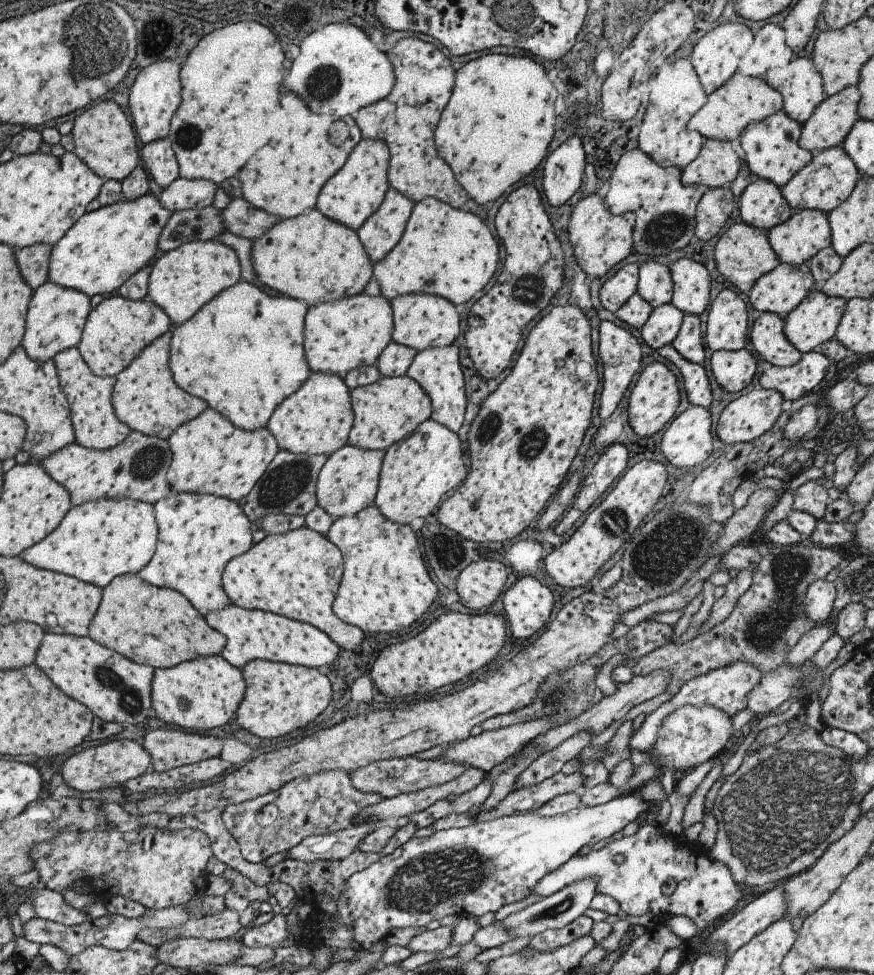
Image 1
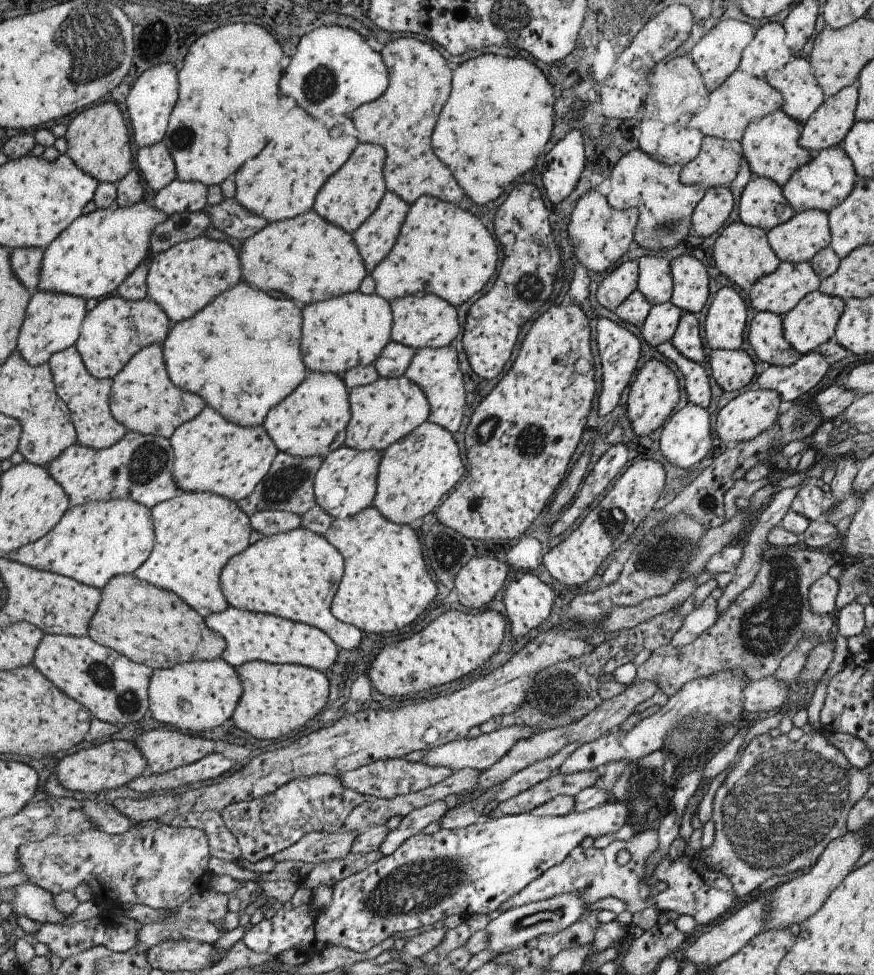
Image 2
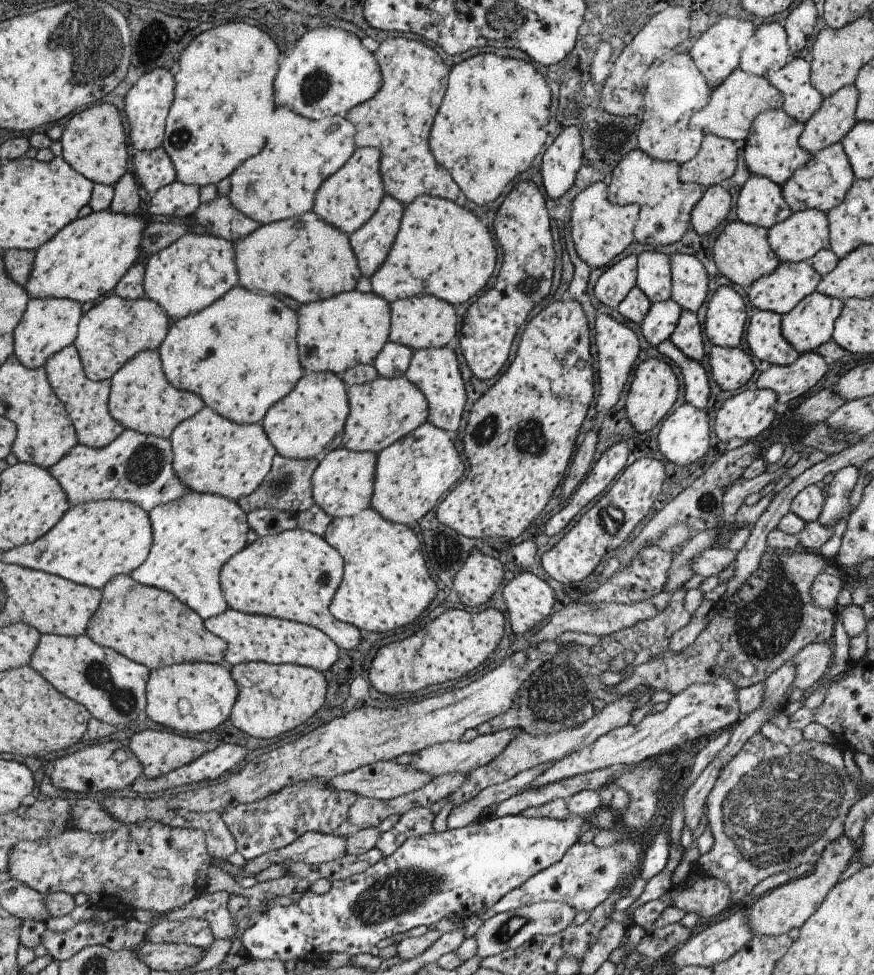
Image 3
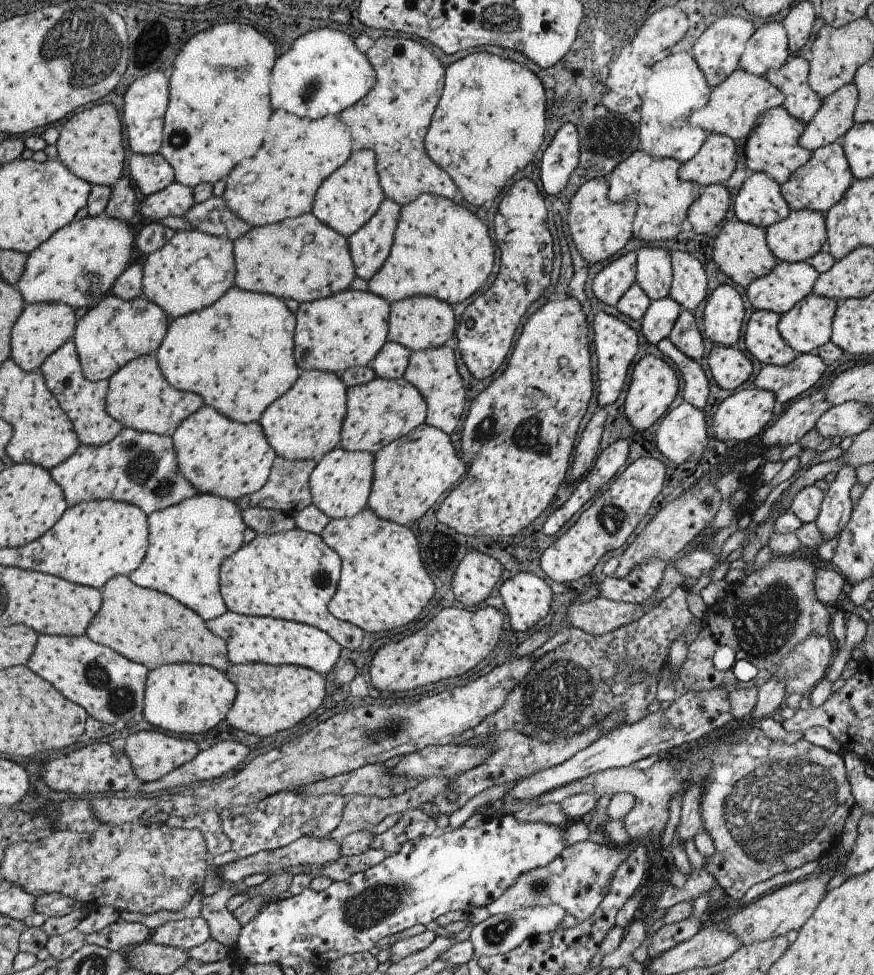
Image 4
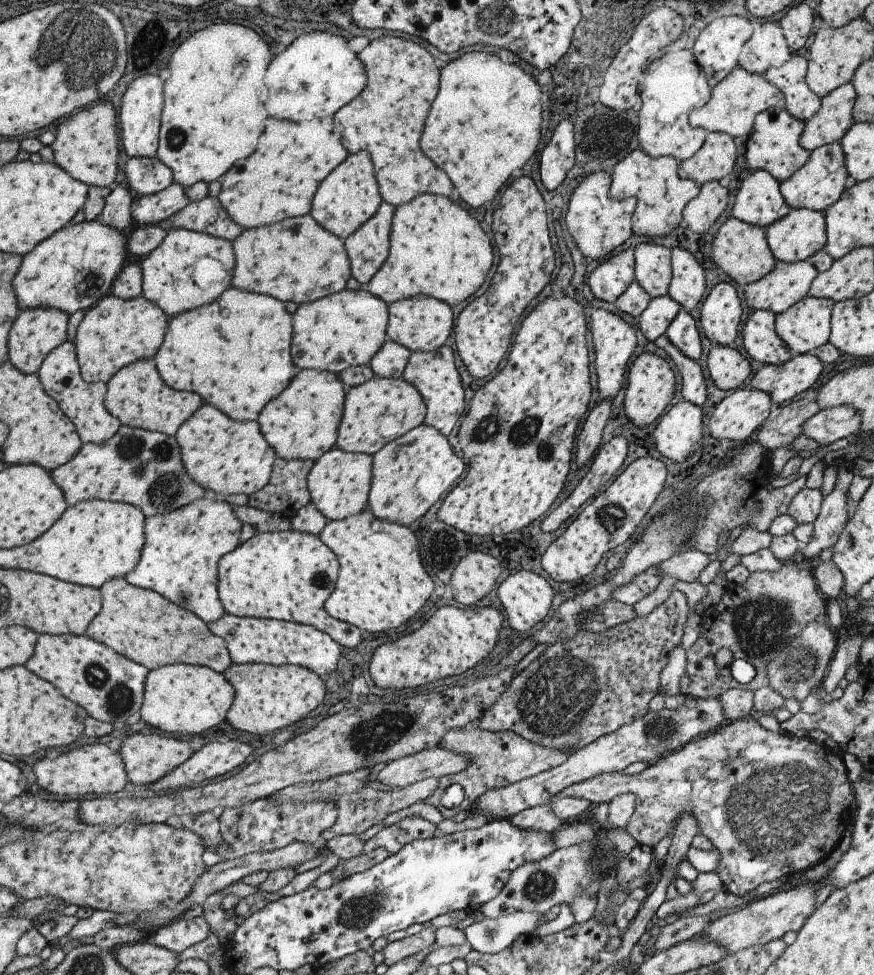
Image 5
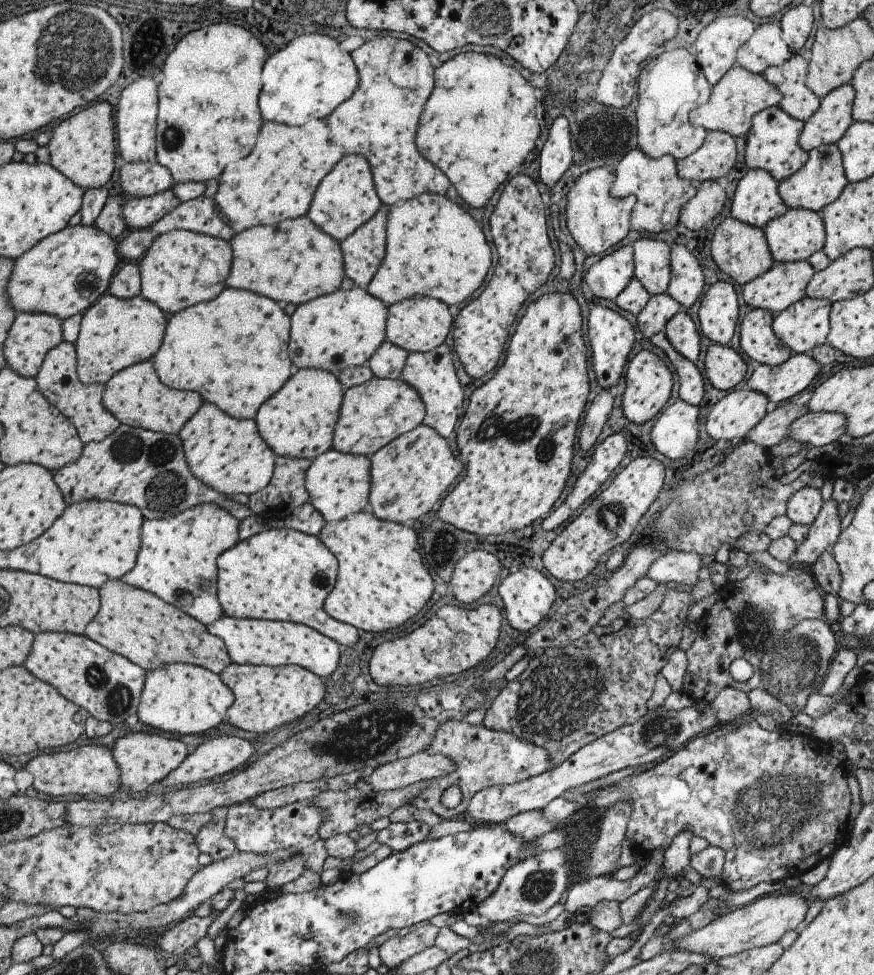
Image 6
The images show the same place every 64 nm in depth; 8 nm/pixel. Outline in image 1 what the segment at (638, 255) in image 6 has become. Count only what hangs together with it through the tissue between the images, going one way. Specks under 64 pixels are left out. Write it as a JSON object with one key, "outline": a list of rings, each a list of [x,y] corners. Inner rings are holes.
{"outline":[[[649,260],[639,267],[637,293],[652,309],[671,303],[673,280],[669,266]]]}

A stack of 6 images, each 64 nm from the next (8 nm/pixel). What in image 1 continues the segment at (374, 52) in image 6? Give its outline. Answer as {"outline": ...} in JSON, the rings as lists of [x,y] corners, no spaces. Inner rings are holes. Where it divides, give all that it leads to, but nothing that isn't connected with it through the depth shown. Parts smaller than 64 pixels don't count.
{"outline":[[[400,39],[392,48],[386,52],[392,61],[395,74],[395,85],[393,91],[384,100],[375,105],[360,109],[354,116],[357,125],[362,130],[364,139],[382,139],[389,148],[389,169],[387,177],[389,186],[399,190],[415,203],[424,197],[434,197],[447,202],[454,208],[462,208],[462,204],[470,199],[464,187],[456,180],[453,170],[448,163],[439,155],[435,145],[435,130],[438,126],[442,111],[446,108],[454,88],[455,70],[450,60],[434,44],[424,42],[420,39]]]}

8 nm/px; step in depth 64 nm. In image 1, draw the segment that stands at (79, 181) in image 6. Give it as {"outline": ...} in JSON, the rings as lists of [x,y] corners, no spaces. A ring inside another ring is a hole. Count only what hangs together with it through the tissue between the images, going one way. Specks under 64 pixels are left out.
{"outline":[[[102,100],[86,108],[74,121],[71,133],[74,136],[77,157],[84,161],[93,173],[103,180],[124,180],[141,163],[141,154],[133,122],[115,100]]]}

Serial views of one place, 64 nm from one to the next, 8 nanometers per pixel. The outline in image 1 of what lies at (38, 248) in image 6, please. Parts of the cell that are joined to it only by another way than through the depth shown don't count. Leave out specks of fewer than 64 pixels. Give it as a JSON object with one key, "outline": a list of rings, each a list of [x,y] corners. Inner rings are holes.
{"outline":[[[150,191],[134,200],[122,200],[111,205],[101,206],[98,210],[86,212],[56,244],[49,260],[47,282],[84,291],[91,297],[95,294],[109,296],[117,294],[117,290],[131,276],[144,268],[159,249],[160,233],[174,213],[165,209],[157,192]]]}

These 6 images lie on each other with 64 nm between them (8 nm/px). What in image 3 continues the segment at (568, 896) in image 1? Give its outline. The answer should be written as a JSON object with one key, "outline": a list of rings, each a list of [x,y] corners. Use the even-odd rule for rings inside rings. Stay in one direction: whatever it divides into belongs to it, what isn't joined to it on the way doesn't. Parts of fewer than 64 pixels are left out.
{"outline":[[[544,901],[512,909],[503,913],[496,913],[493,918],[485,920],[475,933],[477,940],[477,954],[483,958],[500,954],[508,949],[518,948],[533,936],[552,936],[568,925],[577,915],[577,910],[564,901]]]}

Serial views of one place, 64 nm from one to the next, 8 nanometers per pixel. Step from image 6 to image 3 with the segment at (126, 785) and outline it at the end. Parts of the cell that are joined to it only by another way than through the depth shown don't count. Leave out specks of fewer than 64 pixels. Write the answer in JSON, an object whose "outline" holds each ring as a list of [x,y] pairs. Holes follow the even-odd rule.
{"outline":[[[166,730],[136,732],[129,746],[143,766],[144,776],[156,778],[200,758],[206,743],[190,736],[180,736]]]}

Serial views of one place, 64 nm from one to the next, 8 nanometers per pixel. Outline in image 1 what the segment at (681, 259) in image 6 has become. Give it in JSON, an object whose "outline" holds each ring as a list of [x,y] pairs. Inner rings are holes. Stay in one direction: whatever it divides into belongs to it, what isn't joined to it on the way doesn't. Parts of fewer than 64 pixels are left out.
{"outline":[[[680,258],[670,263],[673,280],[671,303],[683,313],[699,315],[710,302],[710,275],[706,266],[691,258]]]}

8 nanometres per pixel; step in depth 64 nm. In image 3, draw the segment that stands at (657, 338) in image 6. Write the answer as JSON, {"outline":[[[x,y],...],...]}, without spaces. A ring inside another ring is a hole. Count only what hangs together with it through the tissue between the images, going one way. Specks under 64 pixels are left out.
{"outline":[[[670,339],[661,342],[657,349],[664,358],[672,360],[680,368],[684,379],[686,403],[705,410],[710,398],[710,385],[708,385],[708,376],[704,367],[698,361],[684,356],[684,353],[678,350]]]}

